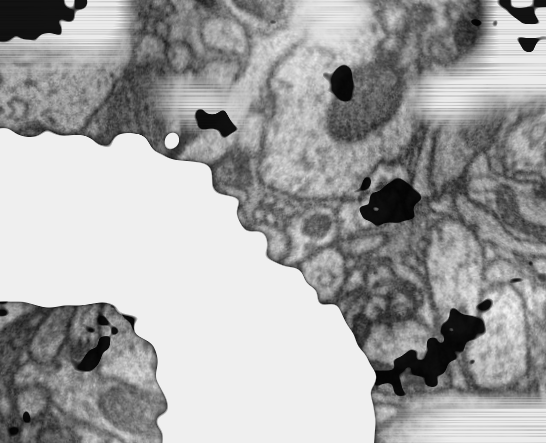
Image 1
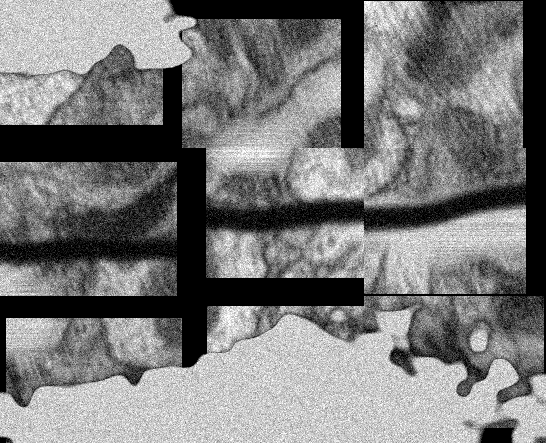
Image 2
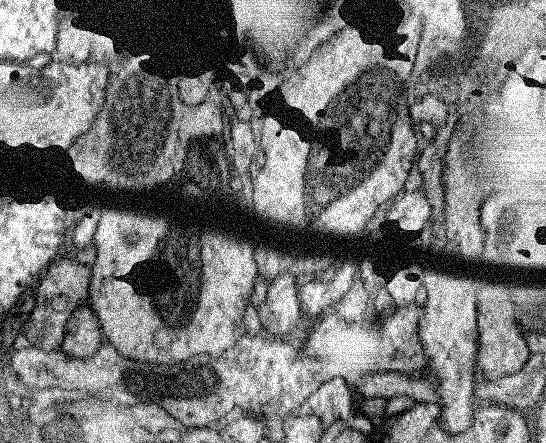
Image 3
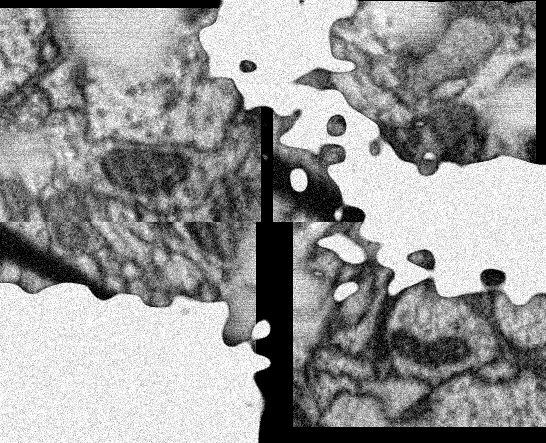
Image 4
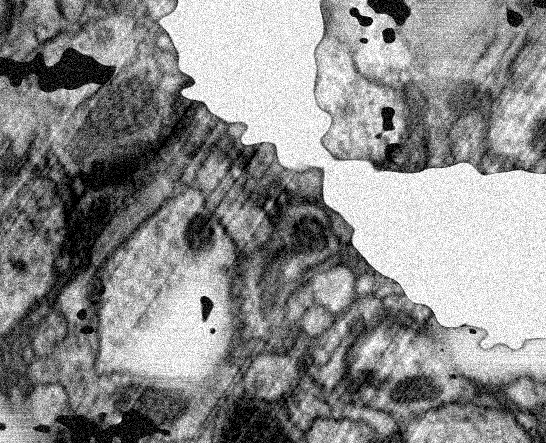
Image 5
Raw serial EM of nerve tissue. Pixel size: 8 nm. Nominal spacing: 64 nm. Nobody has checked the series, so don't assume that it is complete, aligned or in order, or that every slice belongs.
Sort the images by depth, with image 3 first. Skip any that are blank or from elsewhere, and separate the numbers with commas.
3, 2, 1, 4, 5

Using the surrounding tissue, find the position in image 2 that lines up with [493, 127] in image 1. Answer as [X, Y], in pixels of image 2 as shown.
[477, 144]

